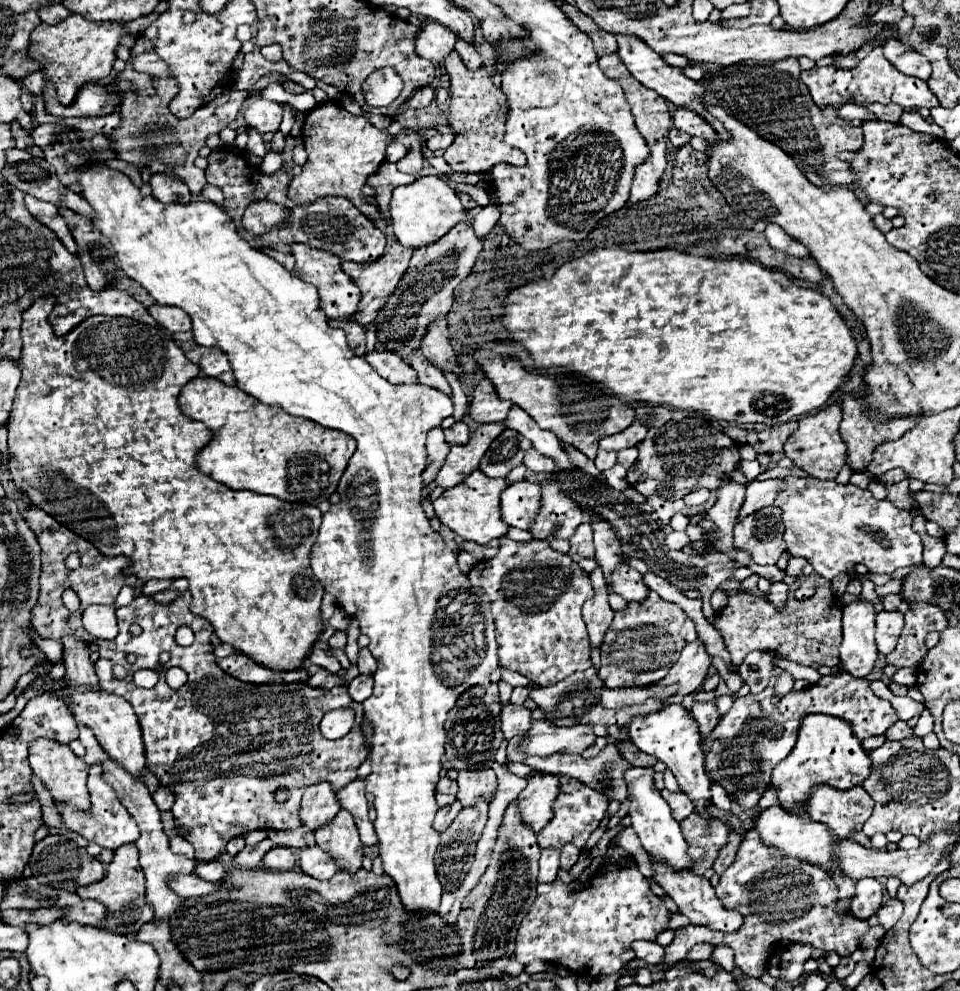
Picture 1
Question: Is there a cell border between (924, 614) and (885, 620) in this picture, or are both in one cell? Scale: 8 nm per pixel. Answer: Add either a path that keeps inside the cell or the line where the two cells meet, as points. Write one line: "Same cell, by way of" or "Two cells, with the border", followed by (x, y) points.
Two cells, with the border (886, 655), (888, 655), (888, 653), (891, 653), (896, 648), (898, 639), (900, 638), (904, 626), (904, 615)

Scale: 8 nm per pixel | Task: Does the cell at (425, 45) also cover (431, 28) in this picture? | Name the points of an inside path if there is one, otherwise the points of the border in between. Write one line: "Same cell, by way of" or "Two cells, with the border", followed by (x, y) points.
Same cell, by way of (425, 36)

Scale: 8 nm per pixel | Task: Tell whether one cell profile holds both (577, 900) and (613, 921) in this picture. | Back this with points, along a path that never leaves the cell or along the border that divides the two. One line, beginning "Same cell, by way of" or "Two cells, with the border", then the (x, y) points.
Same cell, by way of (608, 926)

